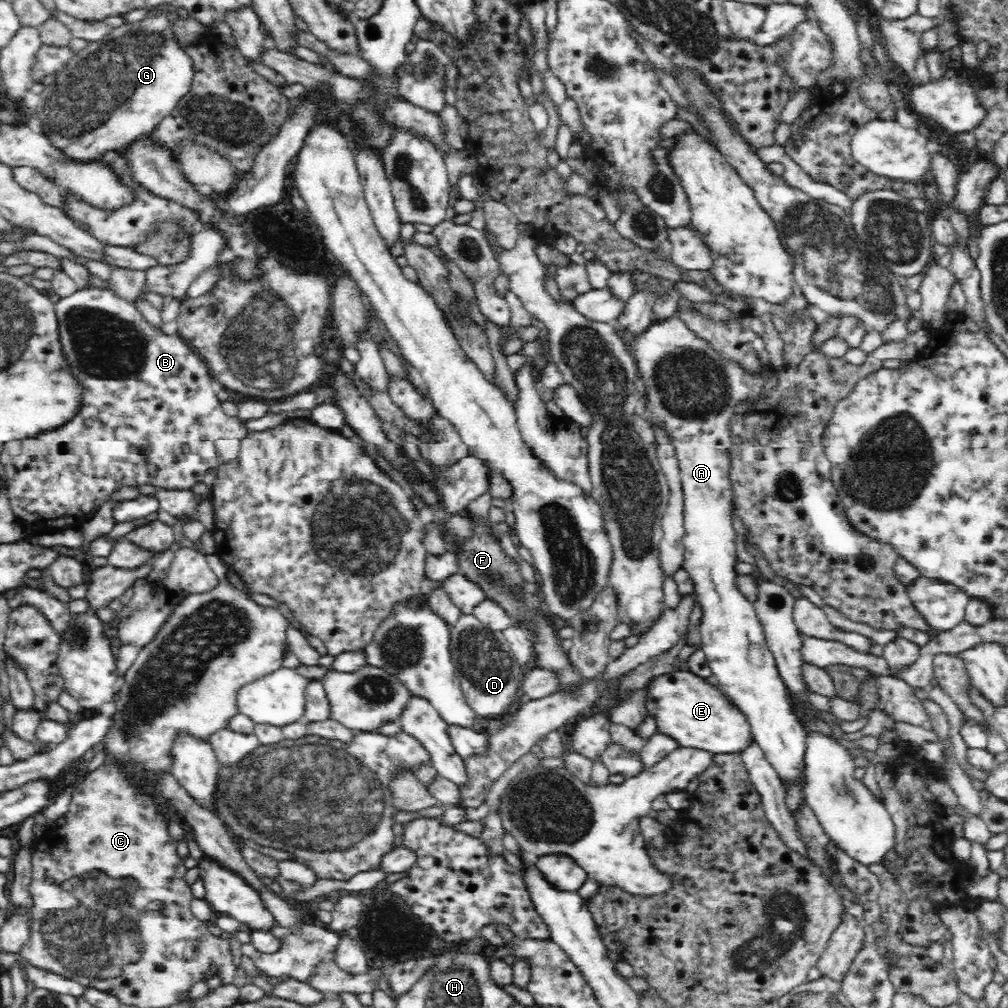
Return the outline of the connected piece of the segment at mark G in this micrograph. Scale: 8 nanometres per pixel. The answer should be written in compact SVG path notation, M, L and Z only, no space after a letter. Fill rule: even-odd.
M150 14L141 21L124 22L102 40L90 40L89 45L56 73L53 84L45 85L38 94L44 135L52 146L62 150L68 161L86 164L88 160L96 161L102 154L108 157L134 141L148 137L156 124L174 110L180 98L190 92L194 67L186 51L176 41L167 15Z

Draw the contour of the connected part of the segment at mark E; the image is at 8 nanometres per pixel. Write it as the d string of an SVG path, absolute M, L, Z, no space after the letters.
M672 670L650 678L646 685L646 712L654 719L656 732L674 738L679 746L703 748L712 754L738 752L752 740L750 725L742 711L734 705L712 680L690 671Z

